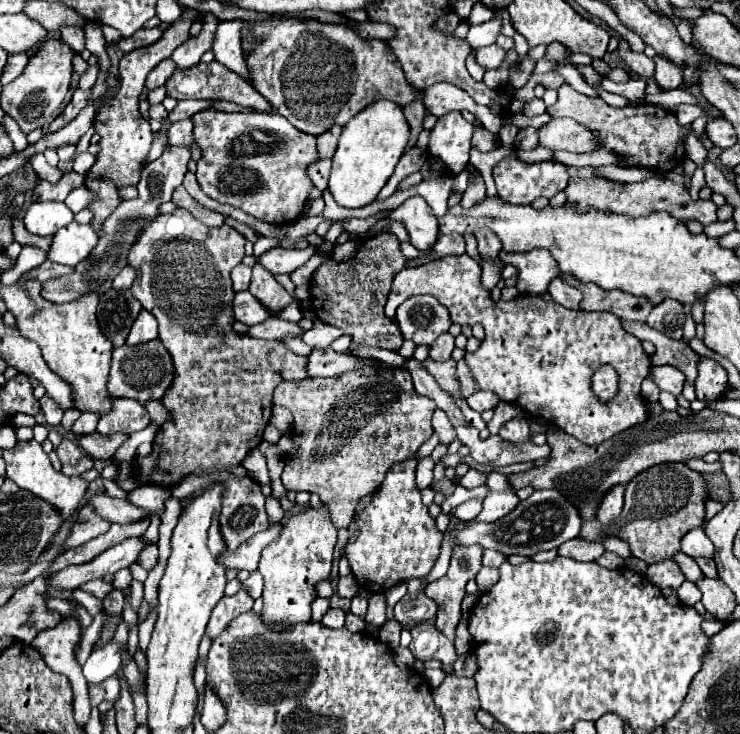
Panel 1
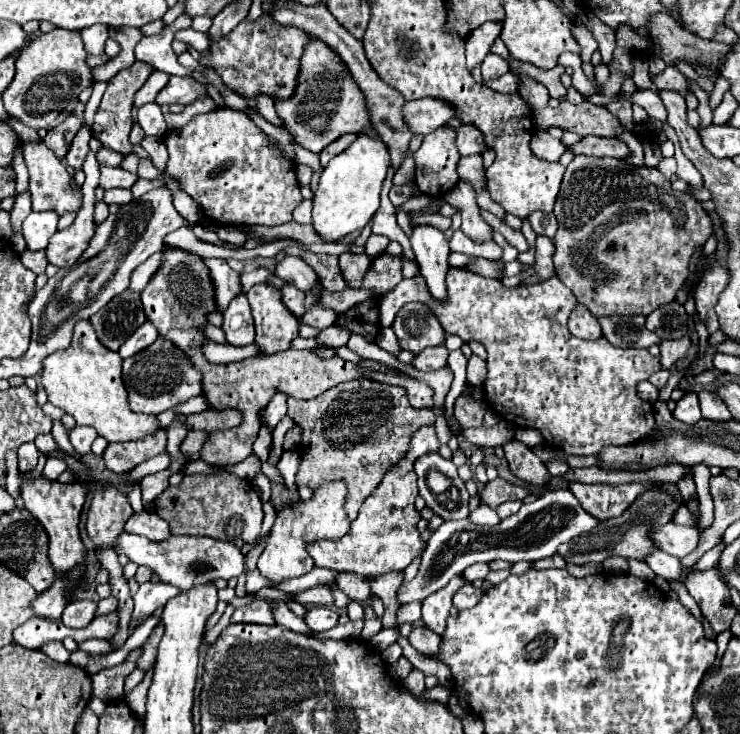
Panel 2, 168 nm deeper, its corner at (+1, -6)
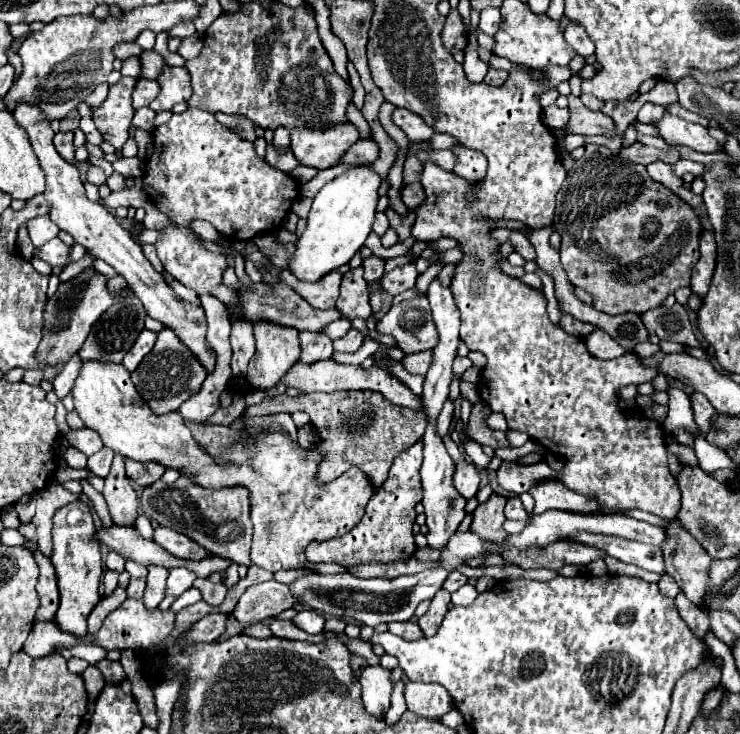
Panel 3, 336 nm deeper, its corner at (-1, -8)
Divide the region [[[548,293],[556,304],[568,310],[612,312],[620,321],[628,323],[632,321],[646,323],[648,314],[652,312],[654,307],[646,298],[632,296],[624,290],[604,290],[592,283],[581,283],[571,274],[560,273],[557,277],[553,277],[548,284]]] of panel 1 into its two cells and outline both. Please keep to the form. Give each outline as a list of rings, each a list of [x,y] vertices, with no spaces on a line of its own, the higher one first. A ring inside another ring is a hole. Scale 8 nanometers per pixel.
[[[560,273],[564,283],[581,291],[580,309],[583,311],[612,312],[620,321],[646,323],[654,305],[642,297],[624,290],[604,290],[592,283],[581,283],[571,274]]]
[[[561,275],[553,277],[548,284],[548,293],[556,304],[568,310],[580,311],[581,291],[578,288],[564,283]]]

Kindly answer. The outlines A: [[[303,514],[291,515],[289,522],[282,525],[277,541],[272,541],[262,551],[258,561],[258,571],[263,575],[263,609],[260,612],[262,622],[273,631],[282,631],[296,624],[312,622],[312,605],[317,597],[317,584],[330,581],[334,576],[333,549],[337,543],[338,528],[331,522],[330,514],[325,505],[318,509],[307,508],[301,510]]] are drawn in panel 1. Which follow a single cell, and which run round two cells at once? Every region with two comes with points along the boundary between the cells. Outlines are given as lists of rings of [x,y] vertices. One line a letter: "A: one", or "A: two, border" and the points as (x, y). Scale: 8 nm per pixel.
A: one

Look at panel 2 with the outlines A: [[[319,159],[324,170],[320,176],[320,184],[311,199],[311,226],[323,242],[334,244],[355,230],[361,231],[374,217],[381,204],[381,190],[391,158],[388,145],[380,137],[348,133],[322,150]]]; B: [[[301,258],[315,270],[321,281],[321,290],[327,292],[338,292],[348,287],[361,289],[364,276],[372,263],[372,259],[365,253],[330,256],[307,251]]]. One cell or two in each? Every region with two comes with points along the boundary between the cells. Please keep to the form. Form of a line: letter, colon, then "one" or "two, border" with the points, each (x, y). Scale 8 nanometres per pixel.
A: two, border (358, 134), (341, 153), (338, 153), (324, 167)
B: two, border (339, 256), (338, 267), (343, 280), (349, 286)

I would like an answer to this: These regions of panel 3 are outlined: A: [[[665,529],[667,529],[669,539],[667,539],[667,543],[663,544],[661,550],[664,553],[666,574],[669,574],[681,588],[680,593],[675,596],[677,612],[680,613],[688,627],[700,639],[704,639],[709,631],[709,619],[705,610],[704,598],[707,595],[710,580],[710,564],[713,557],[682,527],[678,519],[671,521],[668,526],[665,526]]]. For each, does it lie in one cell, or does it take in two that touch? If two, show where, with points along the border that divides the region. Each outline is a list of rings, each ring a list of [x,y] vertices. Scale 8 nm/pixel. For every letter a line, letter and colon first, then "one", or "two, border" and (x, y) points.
A: two, border (680, 591), (688, 600), (704, 609)

